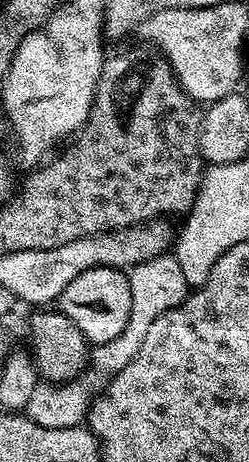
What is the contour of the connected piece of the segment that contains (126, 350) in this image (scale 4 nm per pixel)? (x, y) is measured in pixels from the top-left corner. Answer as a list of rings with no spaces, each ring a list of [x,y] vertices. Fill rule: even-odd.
[[[172,253],[158,255],[146,262],[138,263],[129,270],[131,290],[131,312],[124,332],[109,343],[97,344],[90,353],[90,366],[77,378],[68,383],[39,383],[33,390],[31,400],[25,409],[27,418],[42,428],[70,428],[81,426],[91,405],[106,390],[107,385],[120,373],[125,365],[131,363],[144,345],[150,326],[162,313],[176,308],[189,295],[190,288],[184,274]]]

